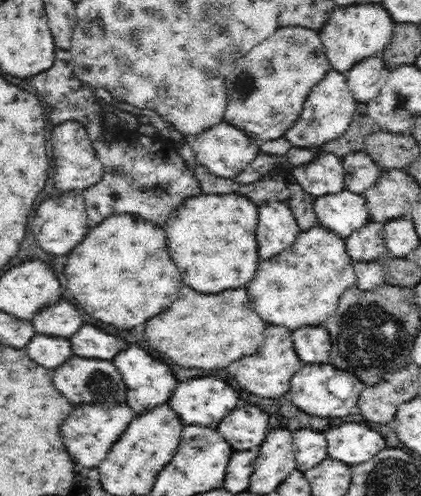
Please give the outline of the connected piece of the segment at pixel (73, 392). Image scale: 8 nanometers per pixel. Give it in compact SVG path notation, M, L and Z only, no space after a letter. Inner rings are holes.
M72 354L54 373L54 385L74 403L122 403L127 401L127 387L112 360L80 357Z

